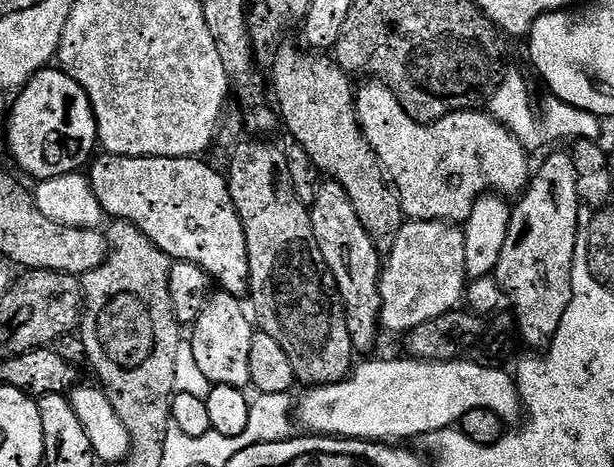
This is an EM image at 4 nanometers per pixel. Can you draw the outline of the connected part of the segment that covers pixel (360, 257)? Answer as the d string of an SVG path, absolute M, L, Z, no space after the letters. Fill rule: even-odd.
M324 181L316 193L316 199L310 204L312 228L318 241L318 249L322 249L322 257L326 257L326 265L334 273L334 281L338 293L344 302L344 312L348 314L348 328L352 338L352 346L361 356L373 354L376 338L382 335L380 322L380 273L382 270L382 252L374 245L370 233L358 219L354 205L350 205L350 197L335 181Z

